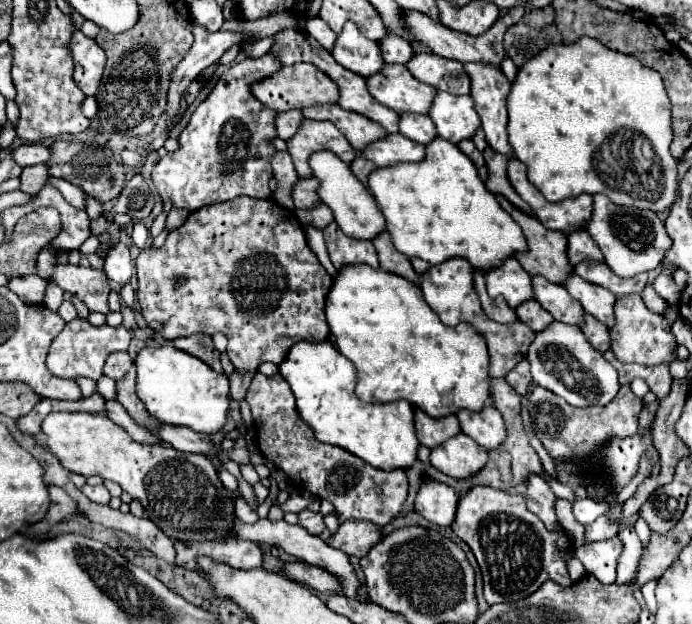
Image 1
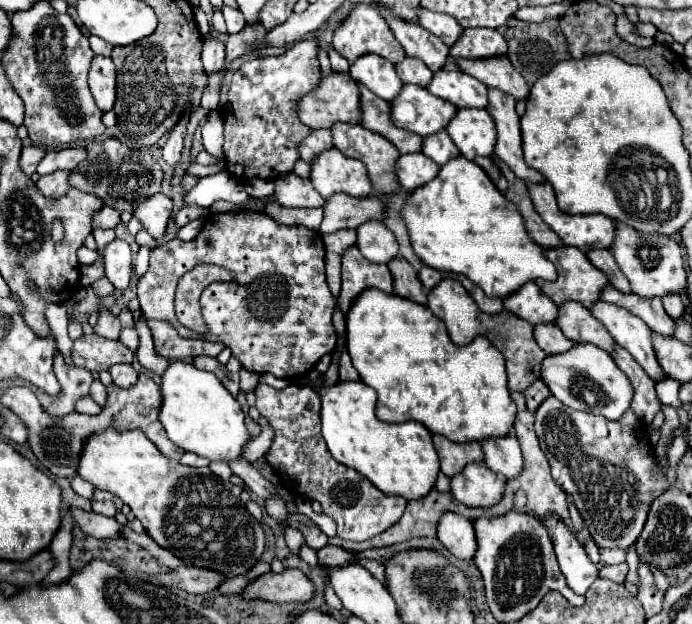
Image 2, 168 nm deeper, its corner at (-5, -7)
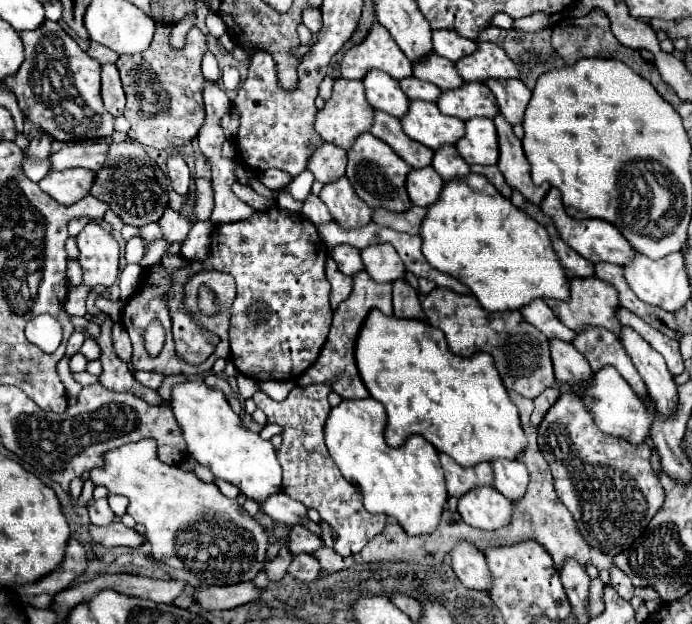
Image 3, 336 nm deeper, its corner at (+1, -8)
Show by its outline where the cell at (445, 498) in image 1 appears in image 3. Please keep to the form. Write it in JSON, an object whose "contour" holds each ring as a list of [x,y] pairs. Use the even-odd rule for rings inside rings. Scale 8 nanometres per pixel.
{"contour":[[[459,541],[451,553],[451,567],[459,581],[467,589],[489,591],[491,573],[485,563],[485,555],[467,541]]]}

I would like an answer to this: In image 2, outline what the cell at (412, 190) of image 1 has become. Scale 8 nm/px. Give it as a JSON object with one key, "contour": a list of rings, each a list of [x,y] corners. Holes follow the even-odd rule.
{"contour":[[[459,156],[445,162],[439,174],[407,194],[401,208],[411,246],[425,266],[455,272],[473,280],[487,296],[505,298],[529,280],[555,280],[557,270],[527,236],[523,218],[471,160]]]}

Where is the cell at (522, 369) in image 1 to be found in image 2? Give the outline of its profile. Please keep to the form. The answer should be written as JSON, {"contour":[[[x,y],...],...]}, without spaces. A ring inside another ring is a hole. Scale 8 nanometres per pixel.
{"contour":[[[535,380],[535,384],[531,384],[523,394],[525,394],[525,400],[527,400],[527,408],[531,412],[537,410],[539,404],[549,396],[549,392],[547,392],[547,388],[545,388],[545,384],[541,380]]]}

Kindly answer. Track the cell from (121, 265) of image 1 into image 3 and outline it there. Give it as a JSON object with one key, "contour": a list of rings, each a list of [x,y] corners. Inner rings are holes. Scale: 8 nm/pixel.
{"contour":[[[91,221],[75,239],[81,251],[83,283],[89,287],[111,287],[119,277],[119,245],[115,237]]]}

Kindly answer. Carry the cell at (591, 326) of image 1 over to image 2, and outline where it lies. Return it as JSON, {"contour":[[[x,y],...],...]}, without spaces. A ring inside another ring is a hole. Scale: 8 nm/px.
{"contour":[[[615,344],[613,350],[613,360],[619,366],[619,370],[629,378],[631,386],[633,386],[633,412],[645,420],[651,422],[653,416],[659,412],[661,402],[655,396],[655,382],[651,382],[651,378],[647,378],[647,372],[635,362],[635,358],[619,344]]]}

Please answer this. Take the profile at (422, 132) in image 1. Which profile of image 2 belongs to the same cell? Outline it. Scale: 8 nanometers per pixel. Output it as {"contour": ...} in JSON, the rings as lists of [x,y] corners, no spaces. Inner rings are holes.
{"contour":[[[439,130],[439,134],[431,134],[431,138],[423,138],[423,154],[427,154],[431,160],[435,160],[439,166],[445,164],[449,158],[459,156],[457,146],[449,138],[445,130]]]}

